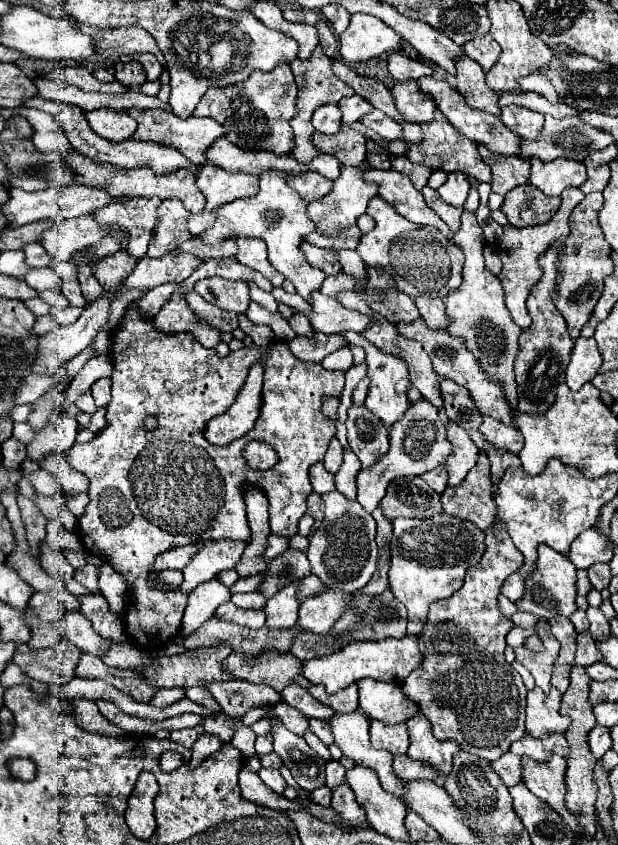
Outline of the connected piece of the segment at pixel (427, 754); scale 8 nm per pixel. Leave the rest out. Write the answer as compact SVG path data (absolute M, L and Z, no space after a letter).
M417 714L405 724L409 728L411 740L407 754L415 760L429 762L439 770L441 776L447 776L451 772L453 758L459 752L459 744L455 744L455 740L435 740L431 732L431 722L423 714Z

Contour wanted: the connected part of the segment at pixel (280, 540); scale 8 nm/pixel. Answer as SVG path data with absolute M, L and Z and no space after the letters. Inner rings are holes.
M271 534L269 536L269 546L267 546L267 552L265 552L265 560L271 562L275 556L279 556L281 552L285 552L287 548L289 548L289 538Z

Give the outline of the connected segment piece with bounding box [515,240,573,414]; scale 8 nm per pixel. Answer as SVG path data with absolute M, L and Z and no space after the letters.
M563 240L555 246L551 246L543 256L539 256L539 266L543 268L543 276L541 276L539 284L535 284L531 288L531 294L527 298L527 308L529 308L533 322L519 336L519 354L515 358L515 382L517 382L519 412L525 412L525 414L545 412L555 402L555 392L557 392L557 386L565 382L565 370L569 364L571 348L573 348L573 340L569 338L565 320L553 302L561 246L563 246Z

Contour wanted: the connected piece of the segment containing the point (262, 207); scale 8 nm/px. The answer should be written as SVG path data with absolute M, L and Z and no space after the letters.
M267 170L261 174L261 190L253 198L243 198L243 200L233 200L231 204L225 204L217 210L217 220L211 230L201 234L201 240L207 244L221 242L229 236L249 236L249 238L263 238L267 242L269 250L269 262L287 278L295 284L297 294L301 294L305 300L309 298L311 292L319 290L321 282L325 280L325 272L313 268L307 264L307 258L303 256L299 244L305 240L309 232L315 230L313 222L307 220L307 202L287 186L287 178L291 172L279 172L279 170Z

